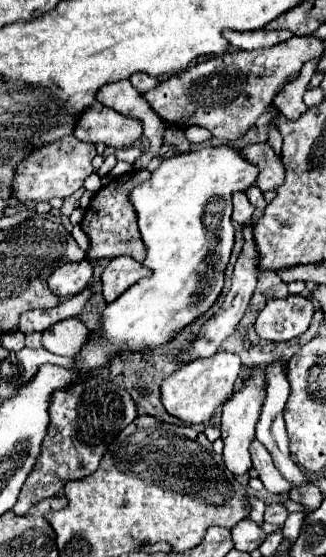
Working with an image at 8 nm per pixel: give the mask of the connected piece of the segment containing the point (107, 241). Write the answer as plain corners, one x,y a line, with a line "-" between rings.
133,169
121,177
111,179
101,191
93,195
91,205
85,211
85,217
81,221
81,229
89,237
89,251
87,251
89,259
113,259
119,255
129,255
137,261
145,261
147,249
143,245
139,225
137,225
137,213
129,201
129,195
139,183
147,181
149,177
151,177
151,171

